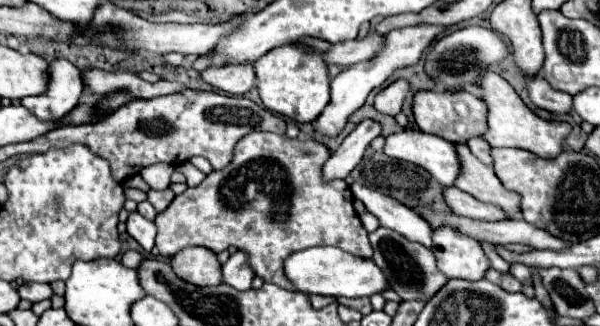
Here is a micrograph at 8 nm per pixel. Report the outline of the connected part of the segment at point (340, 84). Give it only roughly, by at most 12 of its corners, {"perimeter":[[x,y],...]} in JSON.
{"perimeter":[[402,27],[384,47],[330,83],[332,99],[312,123],[338,135],[348,115],[396,69],[416,65],[446,31]]}

